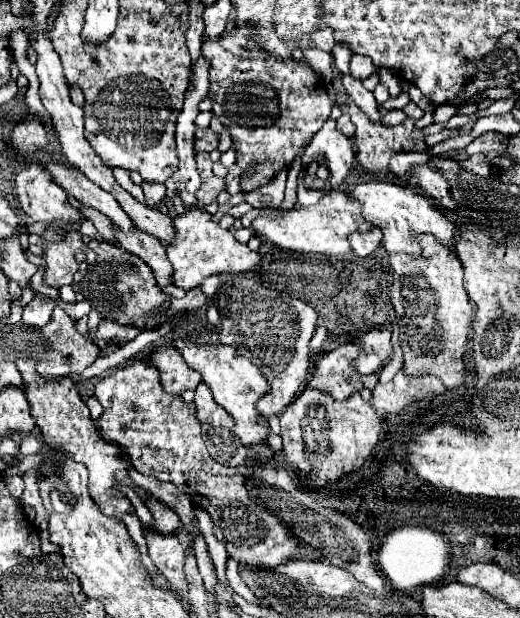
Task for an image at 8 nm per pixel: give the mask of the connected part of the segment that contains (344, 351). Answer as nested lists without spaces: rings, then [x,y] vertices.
[[[355,343],[341,345],[327,353],[315,367],[313,377],[307,383],[307,389],[321,391],[331,399],[343,401],[349,395],[361,391],[363,387],[373,389],[377,385],[377,375],[359,375],[353,371],[351,361],[361,353],[361,347]]]

